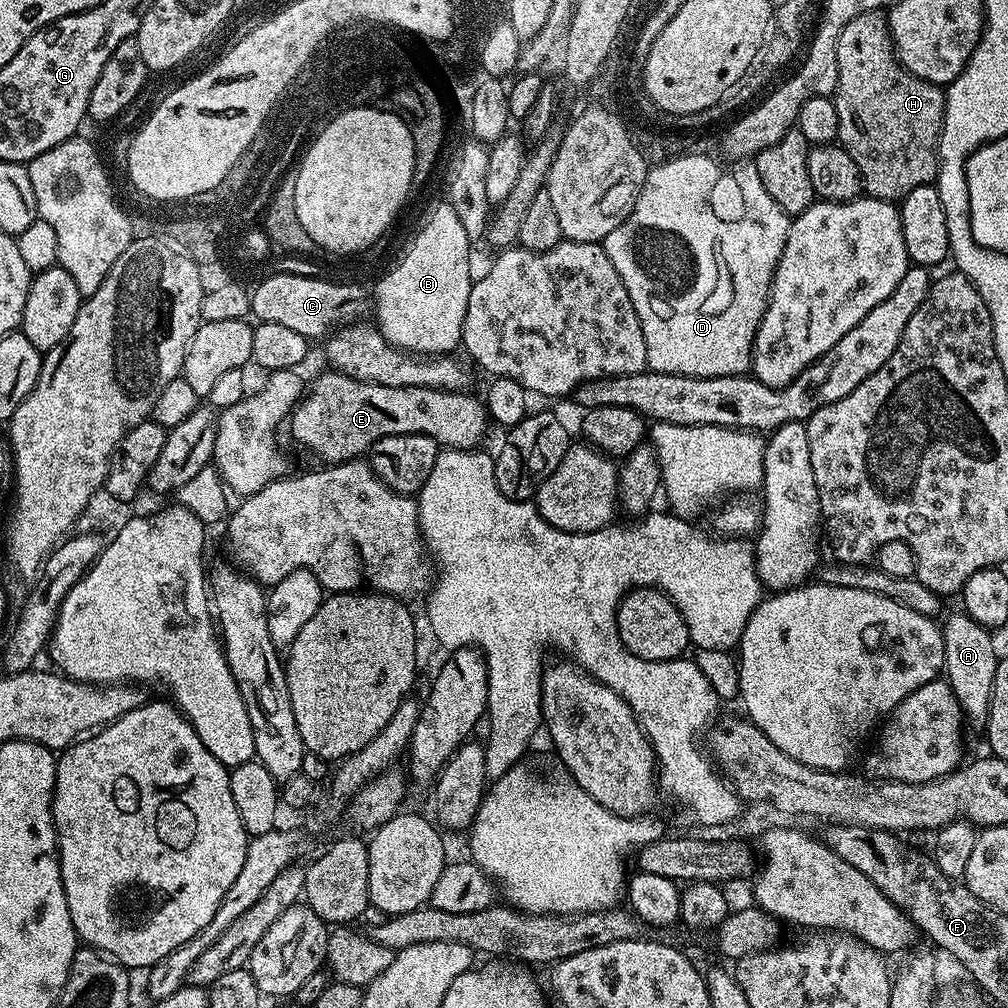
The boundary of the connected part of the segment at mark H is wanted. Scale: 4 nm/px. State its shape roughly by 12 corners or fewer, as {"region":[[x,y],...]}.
{"region":[[888,17],[838,34],[838,143],[899,202],[941,171],[941,85],[896,59]]}

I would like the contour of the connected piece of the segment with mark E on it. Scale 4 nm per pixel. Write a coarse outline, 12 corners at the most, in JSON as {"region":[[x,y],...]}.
{"region":[[327,370],[292,410],[321,461],[383,436],[471,448],[490,428],[467,391],[395,388]]}

